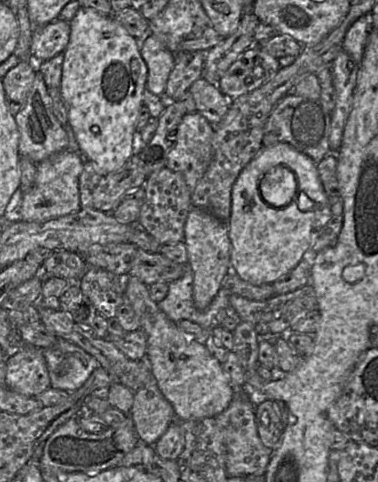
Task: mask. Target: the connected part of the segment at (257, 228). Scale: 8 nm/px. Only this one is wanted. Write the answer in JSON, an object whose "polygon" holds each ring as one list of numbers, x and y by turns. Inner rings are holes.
{"polygon":[[284,142,262,147,243,168,232,187,231,214,227,222,231,272,253,285,273,284,306,257,316,232,331,215,331,203,319,178,317,164,309,156],[277,166,290,169,297,180,296,196,284,208,265,203,259,190,265,174]]}

